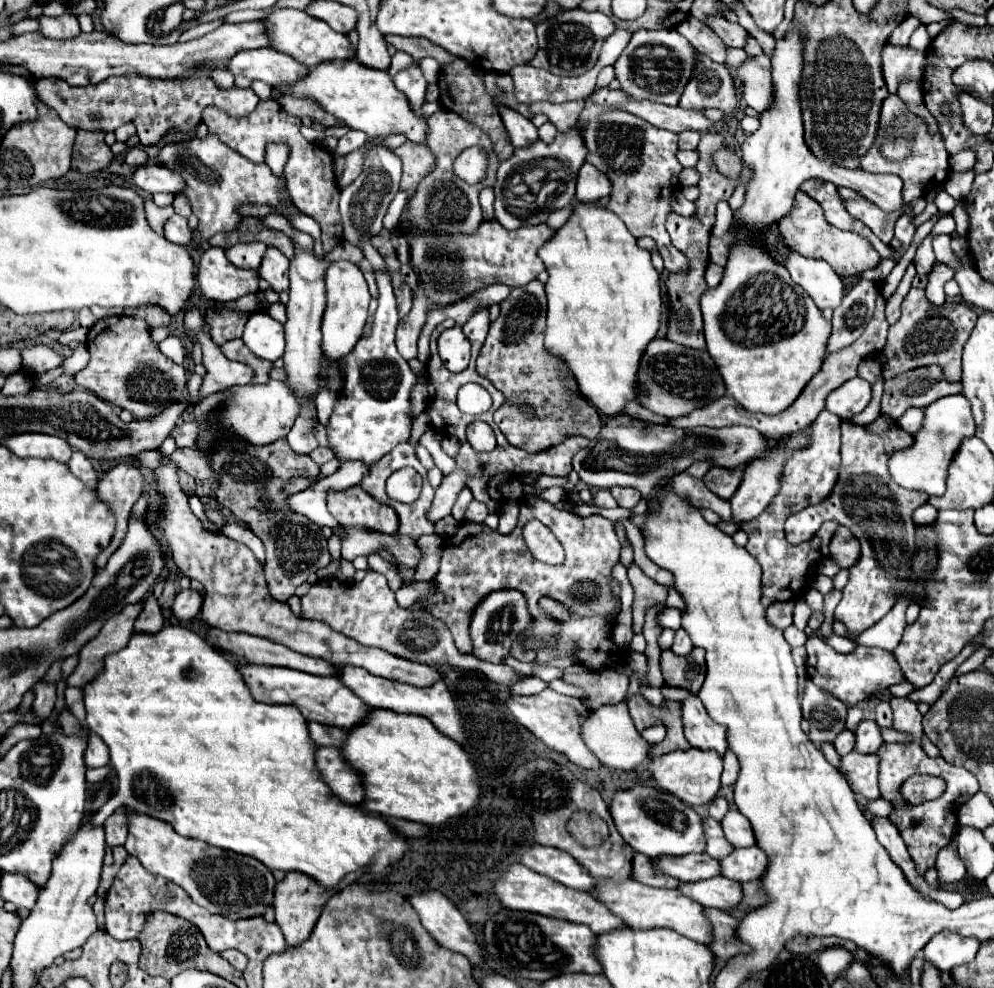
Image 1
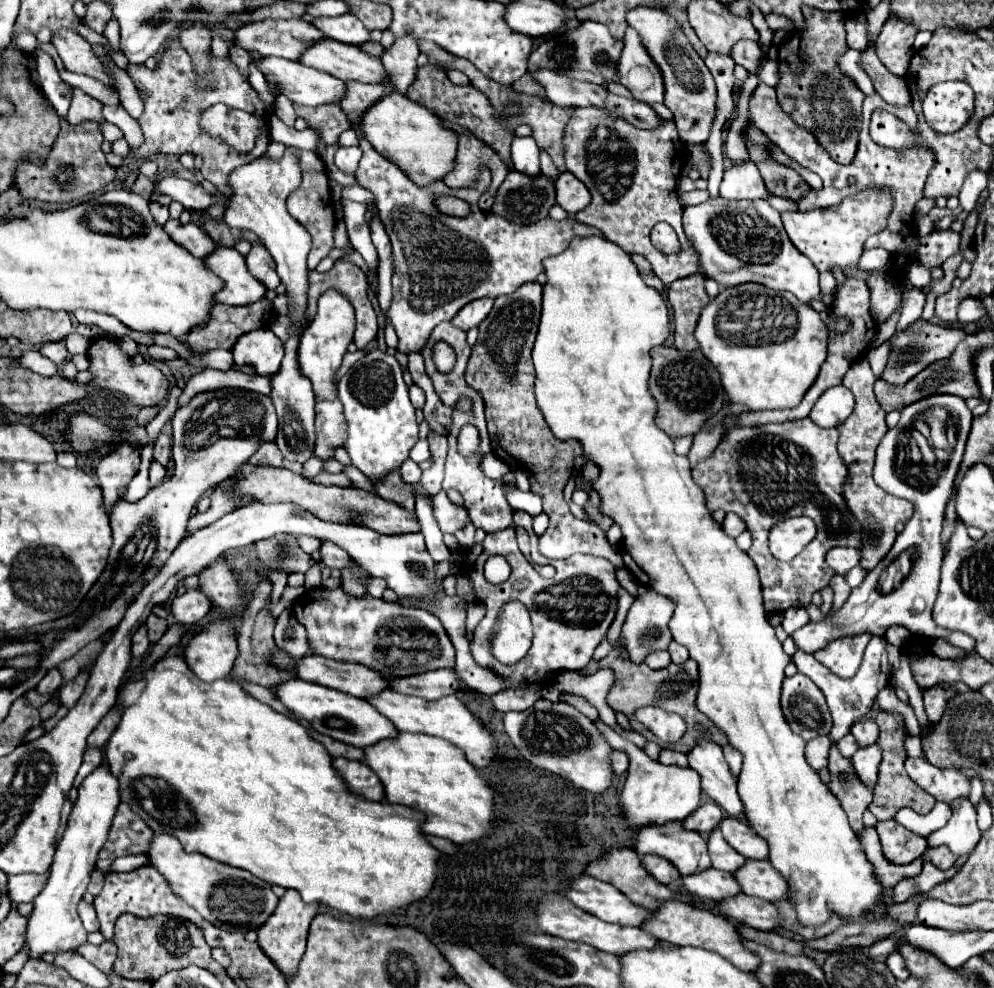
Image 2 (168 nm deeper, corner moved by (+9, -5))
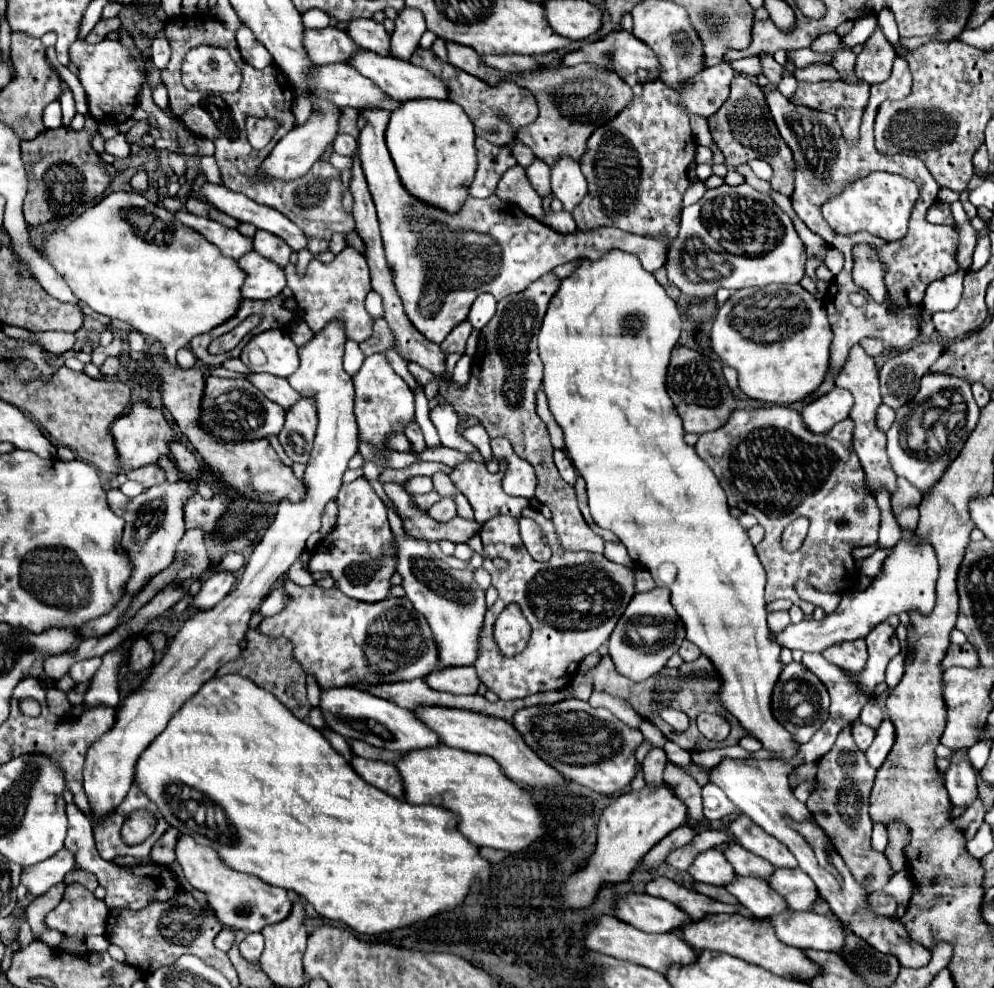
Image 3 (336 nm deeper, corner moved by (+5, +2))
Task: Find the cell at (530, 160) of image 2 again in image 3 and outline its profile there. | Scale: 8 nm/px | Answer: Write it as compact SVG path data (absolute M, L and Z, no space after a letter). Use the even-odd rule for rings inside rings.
M536 159L528 169L526 169L526 175L528 175L528 181L530 185L534 187L534 191L544 199L550 195L550 167Z

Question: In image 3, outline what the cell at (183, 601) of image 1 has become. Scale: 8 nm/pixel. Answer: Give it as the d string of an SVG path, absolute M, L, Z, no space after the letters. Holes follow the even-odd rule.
M220 571L220 573L212 573L208 577L208 581L202 583L202 589L198 595L194 595L194 607L198 607L200 611L212 609L216 603L220 603L234 587L234 575L228 571Z

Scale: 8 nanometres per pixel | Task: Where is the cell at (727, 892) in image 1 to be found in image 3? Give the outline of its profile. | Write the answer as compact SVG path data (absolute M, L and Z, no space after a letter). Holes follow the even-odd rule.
M794 911L772 917L776 935L784 945L798 947L802 951L842 951L844 927L832 915L800 913Z

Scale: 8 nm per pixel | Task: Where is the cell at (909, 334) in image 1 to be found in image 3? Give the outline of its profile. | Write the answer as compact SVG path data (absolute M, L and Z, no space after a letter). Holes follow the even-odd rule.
M922 341L910 351L888 357L880 369L880 391L882 403L900 409L914 399L922 375L930 371L930 365L942 355L942 343Z

